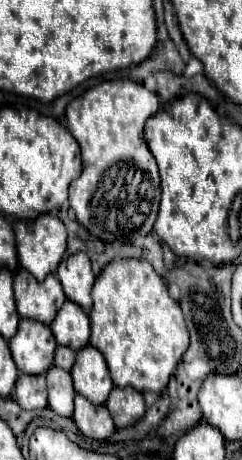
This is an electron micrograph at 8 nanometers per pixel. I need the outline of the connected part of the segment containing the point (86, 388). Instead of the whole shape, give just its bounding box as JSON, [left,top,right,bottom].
[70,345,114,403]

